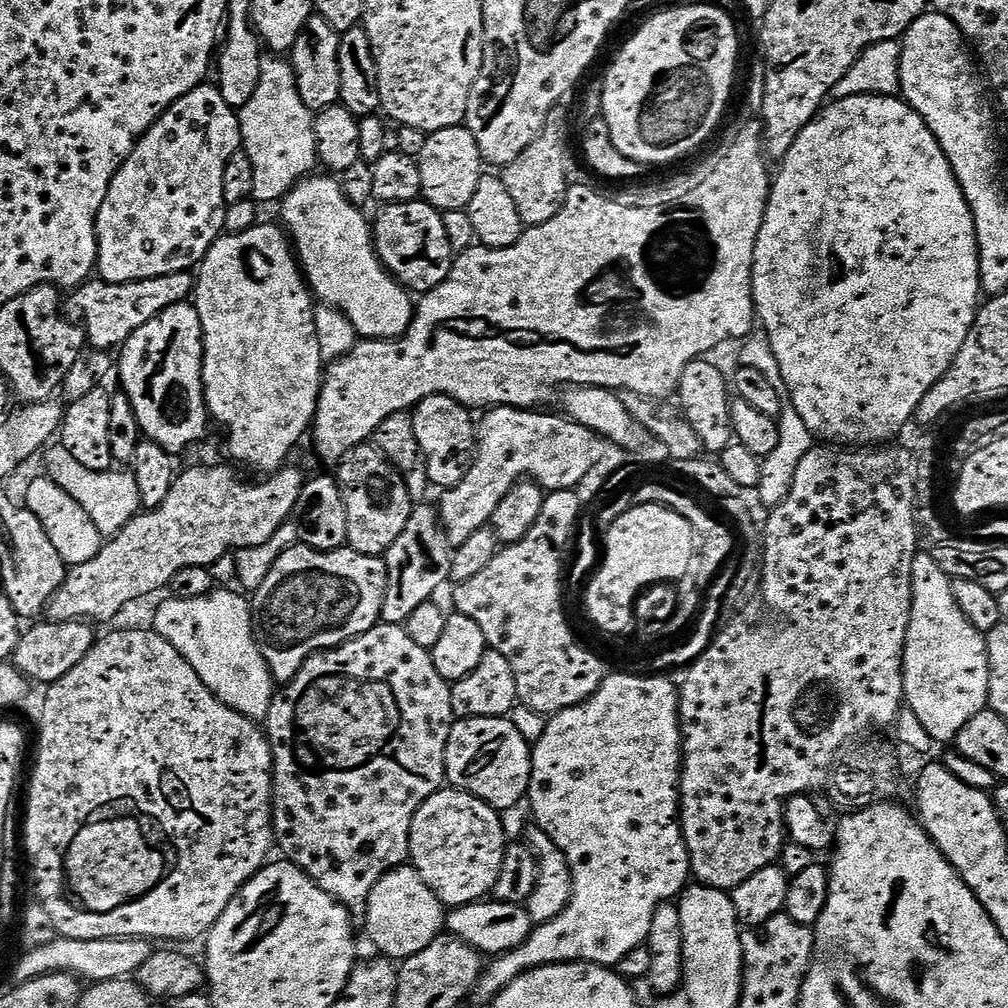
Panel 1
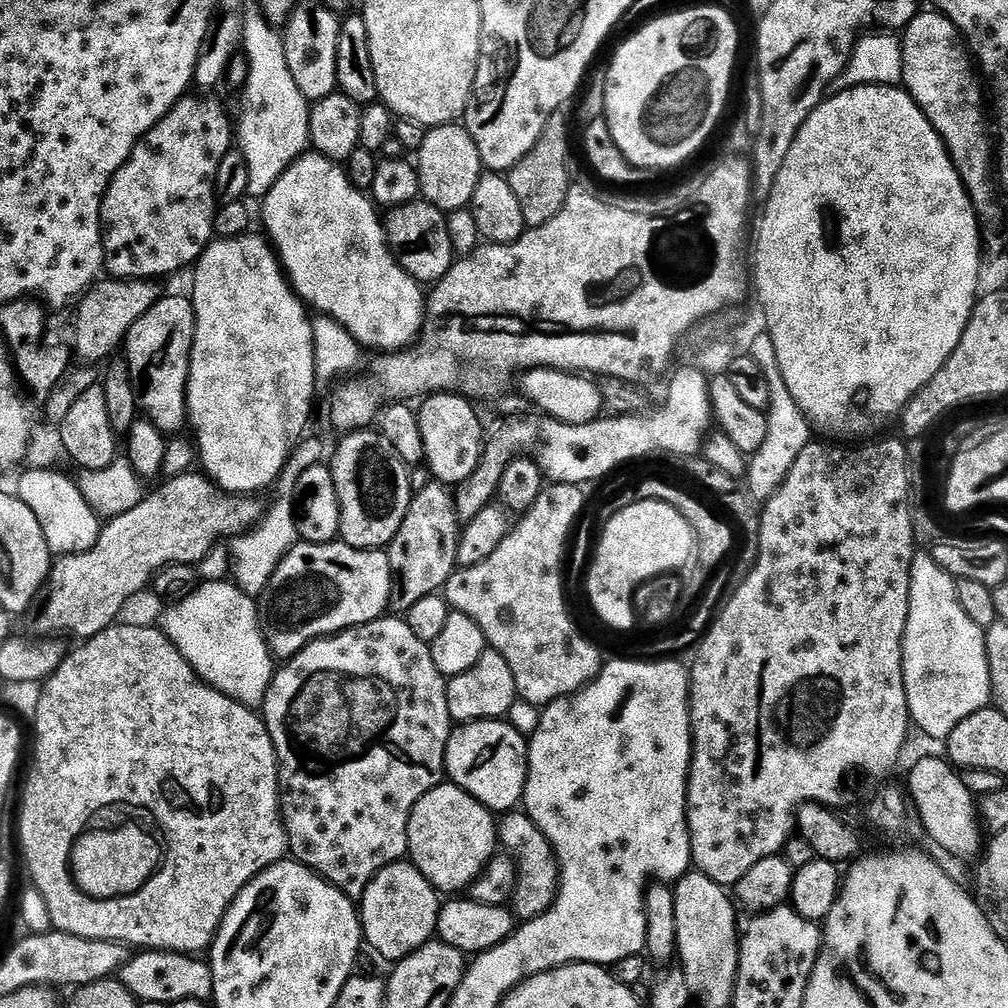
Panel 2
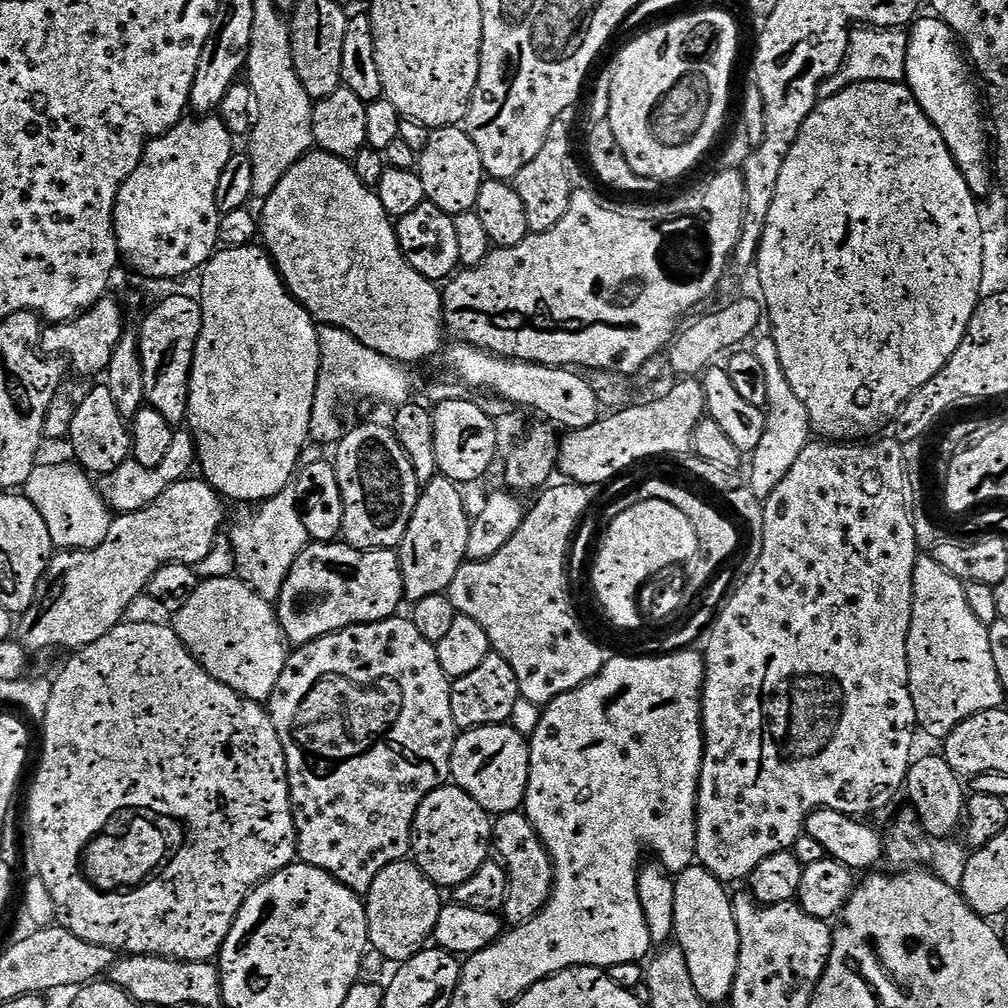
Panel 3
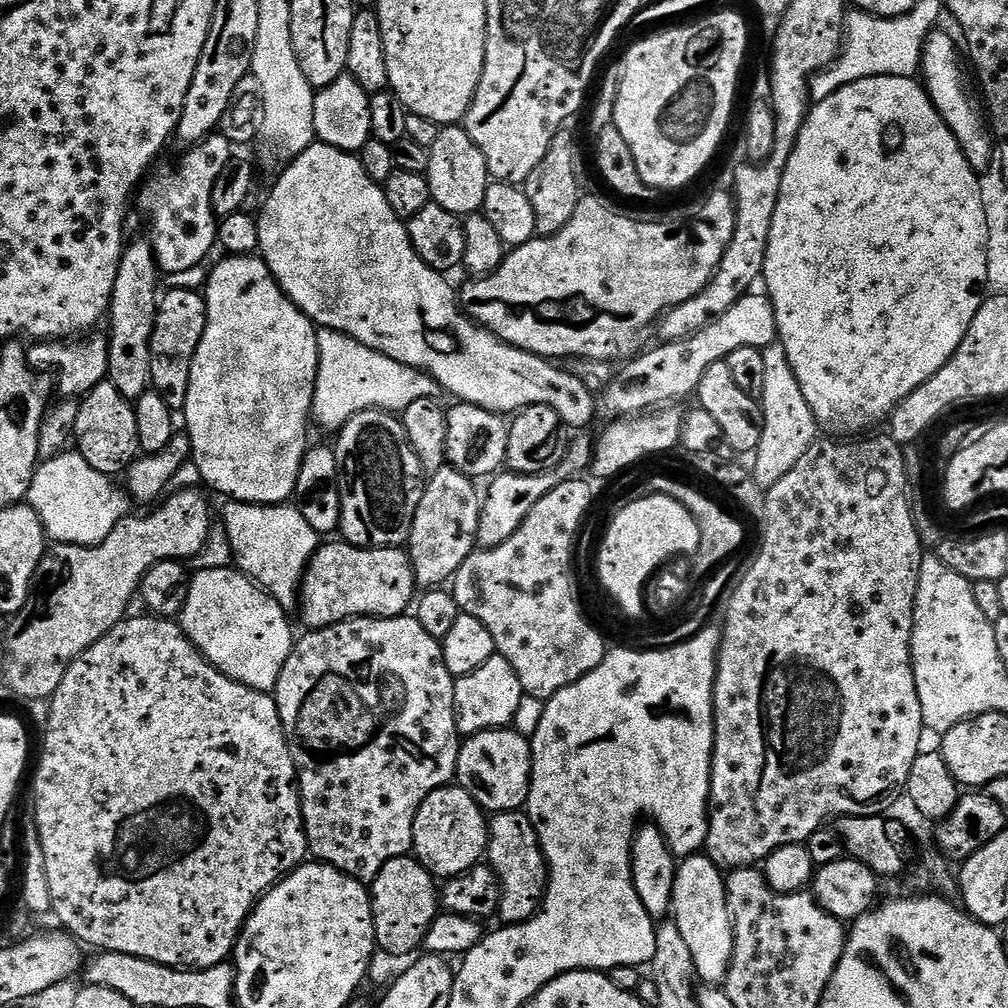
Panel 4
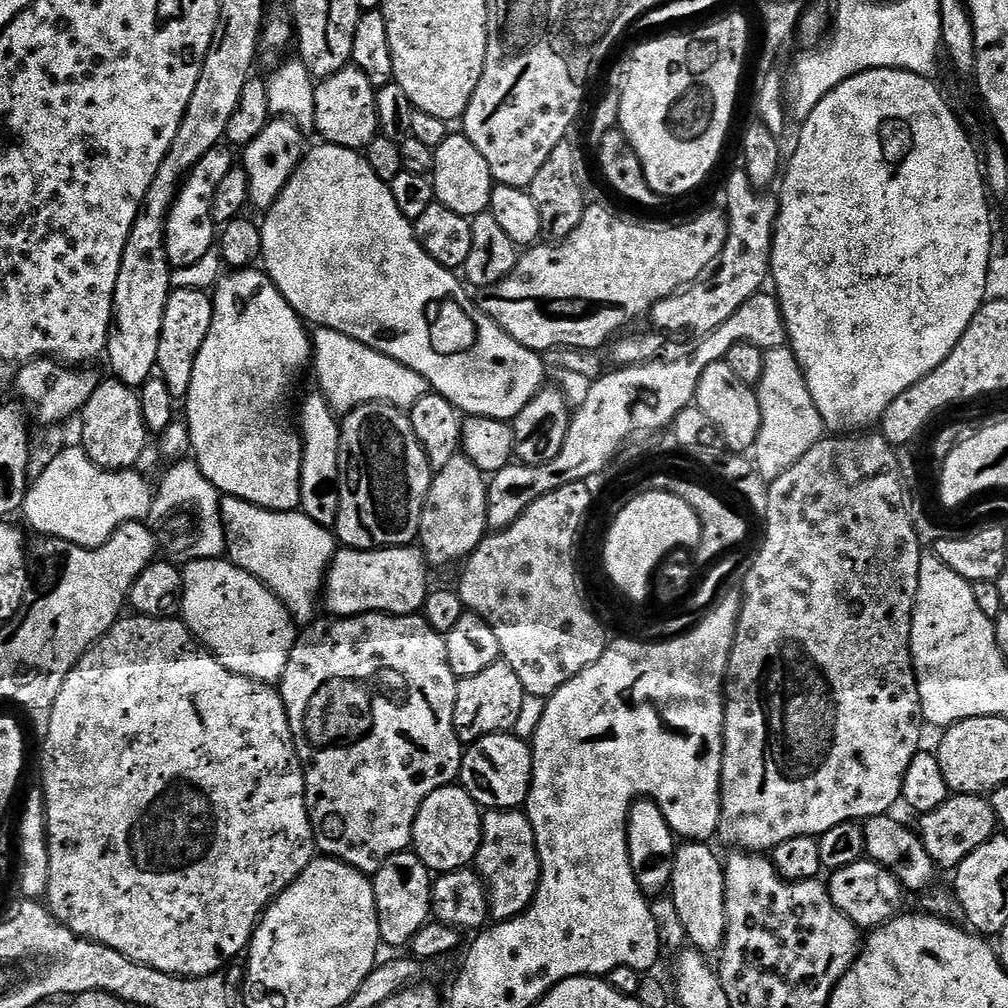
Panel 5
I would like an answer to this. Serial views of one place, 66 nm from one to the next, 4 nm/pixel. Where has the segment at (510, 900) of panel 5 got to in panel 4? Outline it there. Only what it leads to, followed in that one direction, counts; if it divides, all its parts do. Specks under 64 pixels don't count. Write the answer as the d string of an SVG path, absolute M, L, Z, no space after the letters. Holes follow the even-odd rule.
M523 811L497 812L488 821L488 851L486 863L500 880L500 910L498 920L501 925L525 924L540 911L544 894L548 891L548 866L544 863L544 852L540 849L540 839L532 825L532 819Z

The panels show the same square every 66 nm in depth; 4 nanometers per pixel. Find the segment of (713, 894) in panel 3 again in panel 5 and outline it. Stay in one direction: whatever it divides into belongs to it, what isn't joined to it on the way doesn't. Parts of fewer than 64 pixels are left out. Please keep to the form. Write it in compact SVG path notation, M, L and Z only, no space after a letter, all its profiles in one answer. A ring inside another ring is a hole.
M684 842L677 847L670 895L686 926L687 943L697 952L719 953L726 934L726 906L724 905L724 865L704 842Z

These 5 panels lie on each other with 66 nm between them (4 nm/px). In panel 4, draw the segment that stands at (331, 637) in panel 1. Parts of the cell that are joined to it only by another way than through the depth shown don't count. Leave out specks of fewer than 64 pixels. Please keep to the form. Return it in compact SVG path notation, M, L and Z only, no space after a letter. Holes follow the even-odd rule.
M347 542L321 543L308 563L304 581L300 583L298 613L304 619L304 628L325 628L353 616L402 616L413 607L418 596L416 579L407 551L399 548L356 548Z

